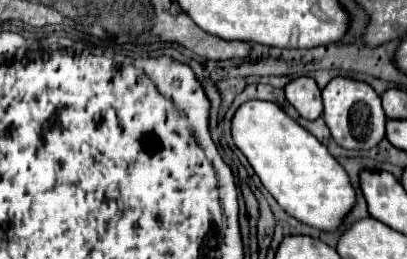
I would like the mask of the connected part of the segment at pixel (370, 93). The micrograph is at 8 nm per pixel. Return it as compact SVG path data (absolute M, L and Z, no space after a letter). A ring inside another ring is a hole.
M335 77L323 89L323 119L331 129L333 139L345 149L371 149L385 137L385 113L375 89L359 79Z

